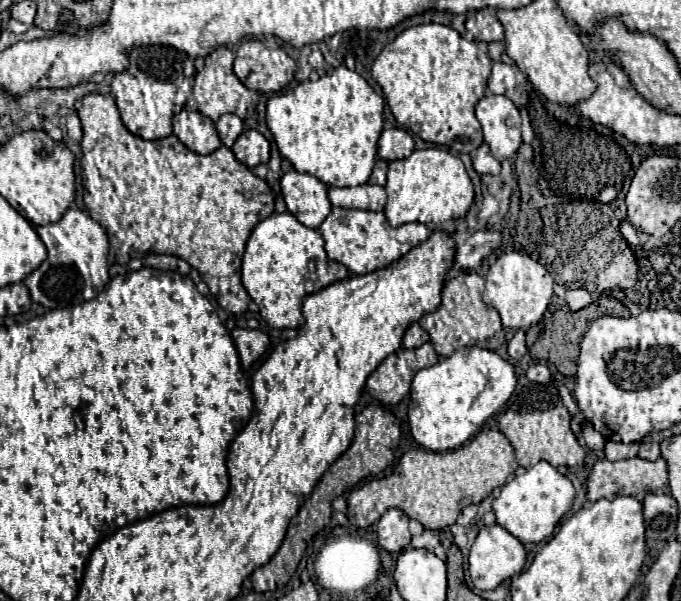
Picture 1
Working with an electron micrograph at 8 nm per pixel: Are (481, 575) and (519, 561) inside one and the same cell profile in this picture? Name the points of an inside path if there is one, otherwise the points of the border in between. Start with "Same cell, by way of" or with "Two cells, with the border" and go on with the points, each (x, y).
Same cell, by way of (495, 558)

